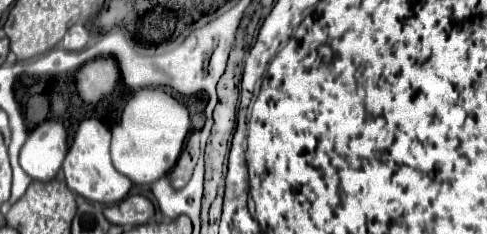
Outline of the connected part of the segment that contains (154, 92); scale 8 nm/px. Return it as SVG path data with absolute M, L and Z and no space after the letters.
M140 89L126 103L120 125L112 129L112 163L132 183L154 183L176 165L188 129L190 119L184 103L160 89Z

